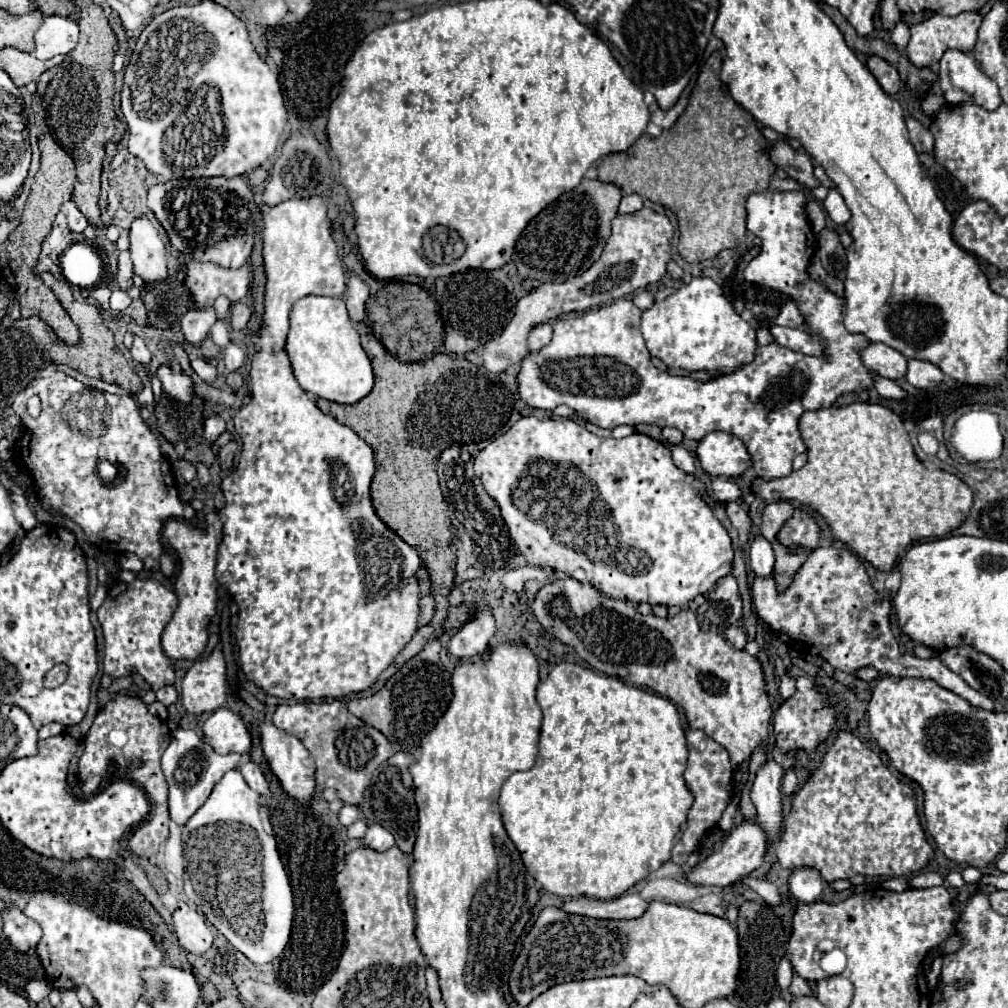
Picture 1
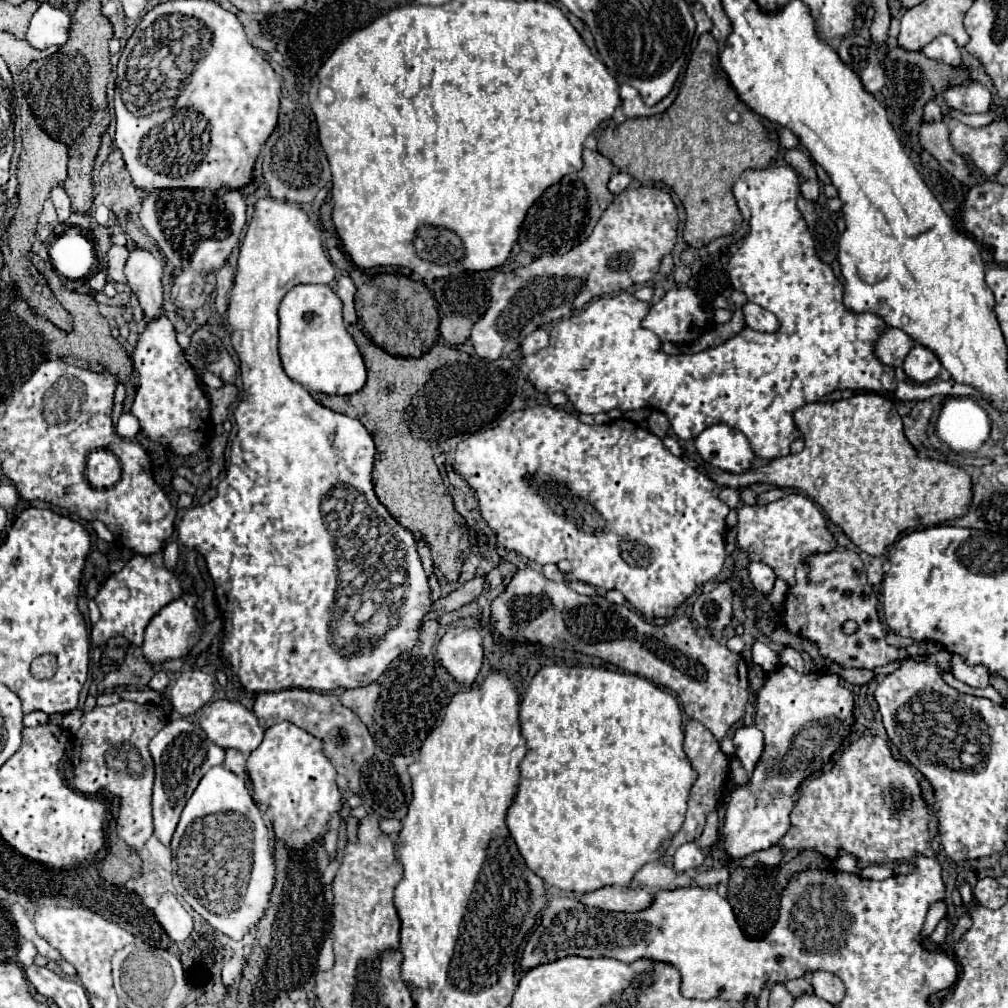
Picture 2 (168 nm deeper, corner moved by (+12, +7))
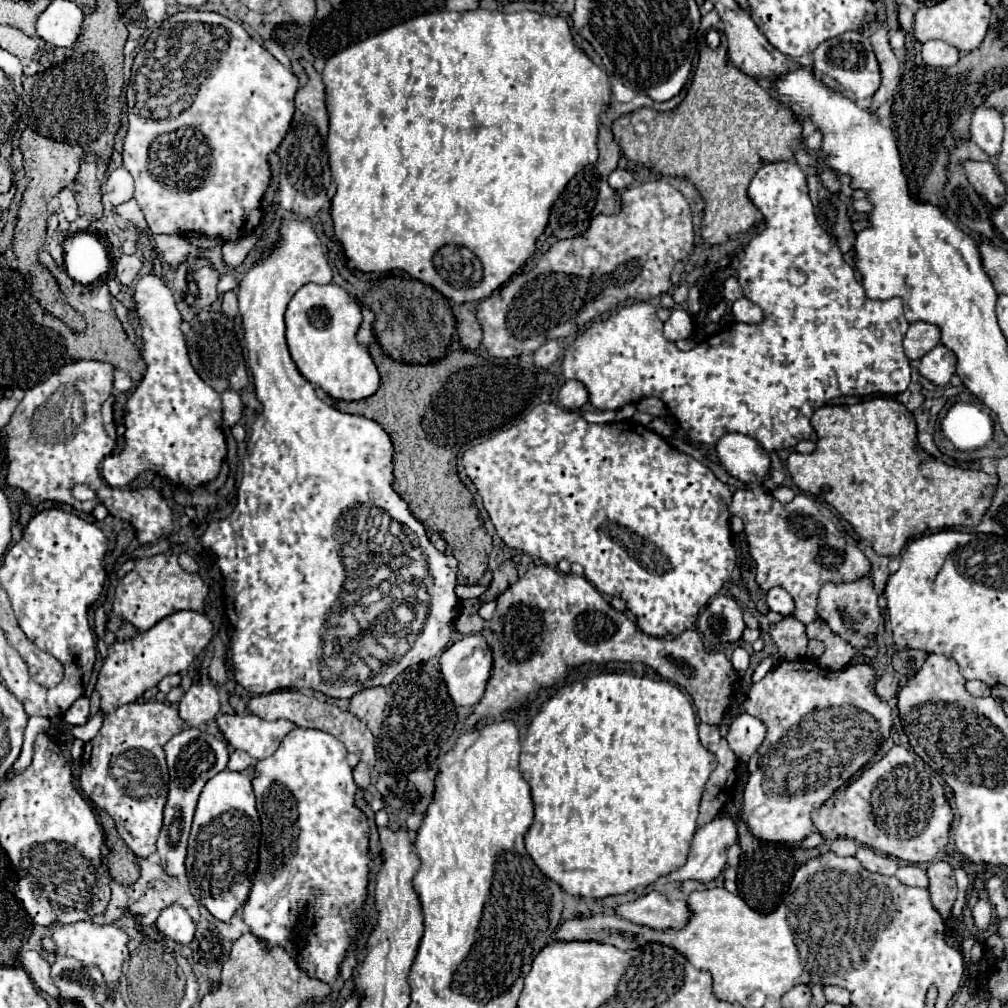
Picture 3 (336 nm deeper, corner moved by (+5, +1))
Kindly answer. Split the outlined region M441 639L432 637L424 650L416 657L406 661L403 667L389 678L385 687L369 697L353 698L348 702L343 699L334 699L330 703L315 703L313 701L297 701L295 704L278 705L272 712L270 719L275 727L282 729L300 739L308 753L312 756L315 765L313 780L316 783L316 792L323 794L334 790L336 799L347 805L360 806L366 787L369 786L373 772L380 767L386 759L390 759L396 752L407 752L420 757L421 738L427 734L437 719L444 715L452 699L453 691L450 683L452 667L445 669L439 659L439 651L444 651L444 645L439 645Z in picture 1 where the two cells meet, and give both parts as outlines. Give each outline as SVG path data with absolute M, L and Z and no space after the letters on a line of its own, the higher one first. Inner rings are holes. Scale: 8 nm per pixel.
M432 637L424 650L421 650L416 657L412 657L406 661L403 667L395 673L395 675L389 678L389 681L385 683L385 687L373 693L369 697L353 698L351 697L348 702L346 702L348 710L353 715L357 716L358 719L364 721L371 727L381 731L383 735L387 736L387 739L391 741L395 752L407 752L410 755L414 755L416 758L420 757L420 744L421 738L427 734L431 727L436 723L437 719L444 715L444 712L449 706L449 701L452 699L453 691L450 683L450 675L452 672L452 667L448 666L445 669L441 665L441 659L439 659L439 651L444 651L444 645L439 645L442 642L441 639Z
M343 699L319 704L313 701L280 704L272 712L275 712L275 717L271 715L270 719L275 727L300 739L312 756L316 792L323 794L334 790L336 799L347 805L362 804L364 791L370 784L373 772L396 753L387 736L350 713Z

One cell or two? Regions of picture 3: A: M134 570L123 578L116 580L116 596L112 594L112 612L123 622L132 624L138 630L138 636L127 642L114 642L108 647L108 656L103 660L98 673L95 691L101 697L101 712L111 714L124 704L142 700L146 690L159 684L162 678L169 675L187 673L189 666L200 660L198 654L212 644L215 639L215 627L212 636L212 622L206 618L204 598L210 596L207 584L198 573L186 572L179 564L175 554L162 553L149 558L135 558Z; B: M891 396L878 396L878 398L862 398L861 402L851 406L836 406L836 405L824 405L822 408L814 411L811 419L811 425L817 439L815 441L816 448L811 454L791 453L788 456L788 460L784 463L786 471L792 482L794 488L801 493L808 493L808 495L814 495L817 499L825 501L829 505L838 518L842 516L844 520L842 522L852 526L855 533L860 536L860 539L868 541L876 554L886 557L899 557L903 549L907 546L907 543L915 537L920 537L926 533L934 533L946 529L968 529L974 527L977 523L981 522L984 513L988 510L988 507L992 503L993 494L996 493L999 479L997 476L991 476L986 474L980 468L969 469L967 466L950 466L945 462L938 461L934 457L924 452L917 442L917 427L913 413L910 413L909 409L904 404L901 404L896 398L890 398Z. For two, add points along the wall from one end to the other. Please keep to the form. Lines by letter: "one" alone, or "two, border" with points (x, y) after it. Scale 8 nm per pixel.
A: two, border (205, 612), (194, 609), (180, 609), (166, 615), (145, 631), (138, 633)
B: one

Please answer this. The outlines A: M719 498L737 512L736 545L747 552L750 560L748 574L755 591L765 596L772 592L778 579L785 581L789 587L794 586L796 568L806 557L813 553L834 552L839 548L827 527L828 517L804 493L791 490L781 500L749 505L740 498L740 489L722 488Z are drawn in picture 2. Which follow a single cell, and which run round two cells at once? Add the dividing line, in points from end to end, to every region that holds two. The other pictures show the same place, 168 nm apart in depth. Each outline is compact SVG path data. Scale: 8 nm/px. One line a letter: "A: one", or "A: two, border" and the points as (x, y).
A: two, border (750, 561), (756, 560), (766, 563), (774, 571), (777, 579)

